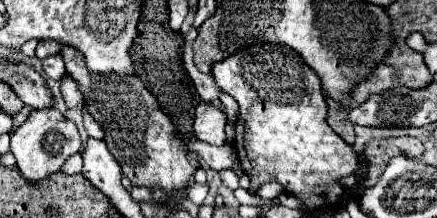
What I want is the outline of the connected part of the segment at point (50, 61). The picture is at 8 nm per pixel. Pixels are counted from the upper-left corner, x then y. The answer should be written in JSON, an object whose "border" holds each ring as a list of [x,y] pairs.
{"border":[[[50,55],[42,61],[42,65],[44,65],[46,75],[52,79],[62,79],[66,75],[66,65],[64,65],[62,55]]]}

